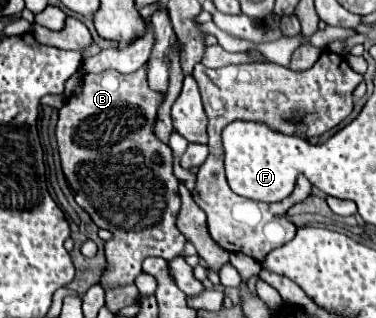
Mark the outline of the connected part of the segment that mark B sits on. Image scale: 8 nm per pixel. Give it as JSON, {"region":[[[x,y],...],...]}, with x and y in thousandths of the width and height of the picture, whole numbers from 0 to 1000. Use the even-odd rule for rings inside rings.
{"region":[[[372,211],[372,217],[367,217],[367,223],[362,223],[362,230],[346,230],[346,236],[319,236],[319,230],[314,230],[314,223],[277,223],[277,230],[229,230],[229,236],[223,236],[223,255],[218,255],[218,292],[207,292],[207,299],[191,299],[191,305],[181,305],[181,311],[176,311],[176,324],[170,324],[170,330],[165,330],[165,336],[160,336],[160,349],[154,349],[154,387],[149,387],[149,450],[154,450],[154,481],[160,481],[160,513],[165,513],[165,538],[170,538],[170,557],[176,557],[176,569],[181,569],[181,582],[186,582],[186,594],[191,594],[191,601],[197,601],[197,626],[202,626],[202,638],[207,638],[207,645],[213,645],[213,651],[218,651],[218,657],[223,657],[223,664],[229,664],[229,670],[234,670],[234,676],[239,676],[239,682],[245,682],[245,695],[250,695],[250,701],[255,701],[255,708],[261,708],[261,714],[266,714],[266,720],[282,720],[282,726],[293,726],[293,733],[298,733],[298,752],[293,752],[293,758],[282,758],[282,770],[277,770],[277,789],[282,789],[282,821],[287,821],[287,852],[282,852],[282,858],[277,858],[277,871],[271,871],[271,877],[266,877],[266,896],[271,896],[271,903],[277,903],[277,909],[282,909],[282,903],[319,903],[319,896],[340,896],[340,890],[356,890],[356,877],[362,877],[362,865],[372,865],[372,840],[378,840],[378,821],[383,821],[383,814],[388,814],[388,808],[404,808],[404,802],[410,802],[410,808],[431,808],[431,814],[463,814],[463,808],[473,808],[473,802],[479,802],[479,796],[484,796],[484,783],[489,783],[489,770],[495,770],[495,752],[489,752],[489,739],[484,739],[484,733],[479,733],[479,726],[473,726],[473,714],[468,714],[468,676],[473,676],[473,664],[479,664],[479,619],[473,619],[473,563],[468,563],[468,557],[463,557],[463,544],[457,544],[457,469],[452,469],[452,462],[447,462],[447,456],[436,456],[436,450],[431,450],[431,443],[420,443],[420,437],[415,437],[415,425],[410,425],[410,412],[404,412],[404,406],[410,406],[410,374],[415,374],[415,343],[420,343],[420,324],[426,324],[426,311],[431,311],[431,299],[415,299],[415,286],[404,286],[404,280],[394,280],[394,267],[388,267],[388,211]],[[314,456],[330,456],[330,462],[324,462],[324,469],[314,469],[314,475],[303,475],[303,487],[298,487],[298,481],[293,481],[293,487],[287,487],[287,481],[282,481],[282,487],[277,487],[277,481],[271,481],[271,462],[287,462],[287,469],[298,469],[298,462],[314,462]]]}

